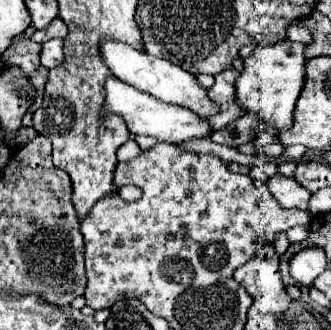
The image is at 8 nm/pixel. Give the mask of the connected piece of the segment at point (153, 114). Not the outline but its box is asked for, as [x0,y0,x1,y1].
[101,76,211,144]

